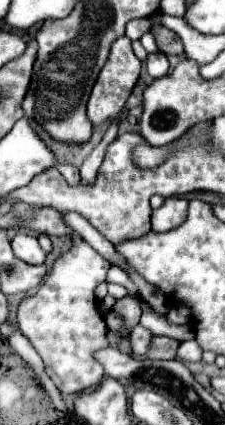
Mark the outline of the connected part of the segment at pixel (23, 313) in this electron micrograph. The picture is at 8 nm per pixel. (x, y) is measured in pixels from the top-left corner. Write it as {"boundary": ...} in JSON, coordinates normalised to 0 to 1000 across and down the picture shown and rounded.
{"boundary":[[[293,499],[284,513],[293,513],[293,527],[329,532],[329,546],[338,546],[320,555],[320,584],[311,593],[276,598],[284,607],[249,612],[249,626],[231,626],[178,682],[151,696],[124,696],[98,706],[98,715],[80,720],[80,767],[89,767],[89,781],[142,805],[142,814],[187,838],[204,880],[231,889],[249,913],[276,927],[347,927],[382,913],[436,908],[436,899],[453,899],[462,889],[453,861],[418,852],[418,824],[480,814],[471,758],[453,739],[427,729],[418,678],[471,659],[471,640],[489,631],[471,612],[578,645],[631,701],[684,729],[738,739],[756,729],[756,711],[711,682],[693,682],[684,673],[640,664],[613,645],[596,645],[542,602],[516,593],[511,584],[498,584],[498,574],[382,513],[364,513],[338,499]]]}

